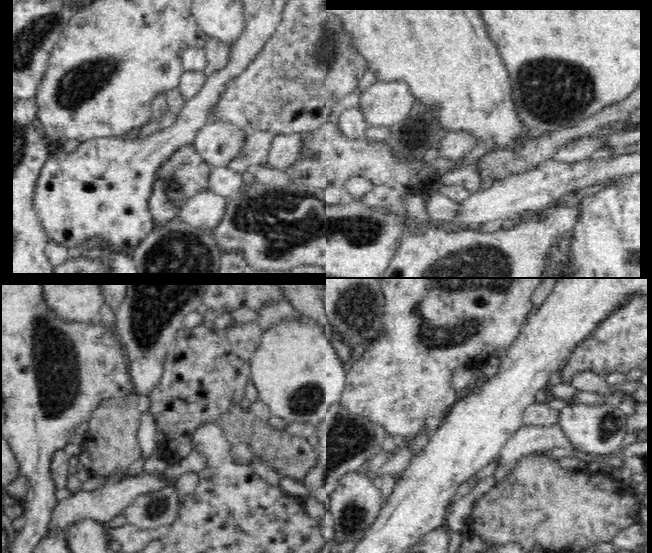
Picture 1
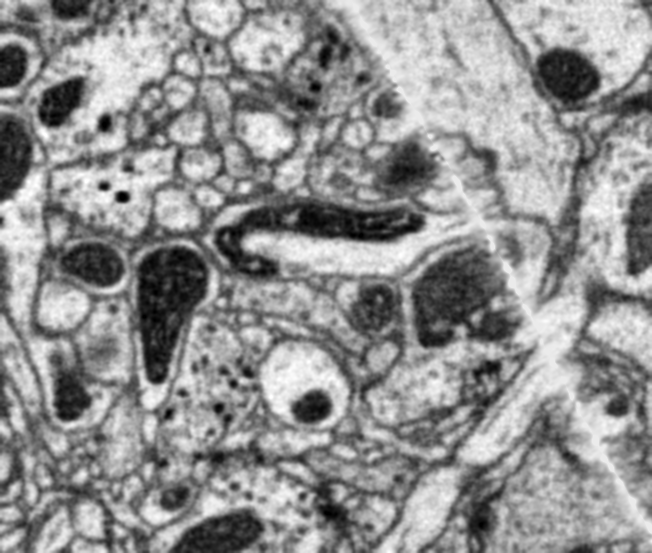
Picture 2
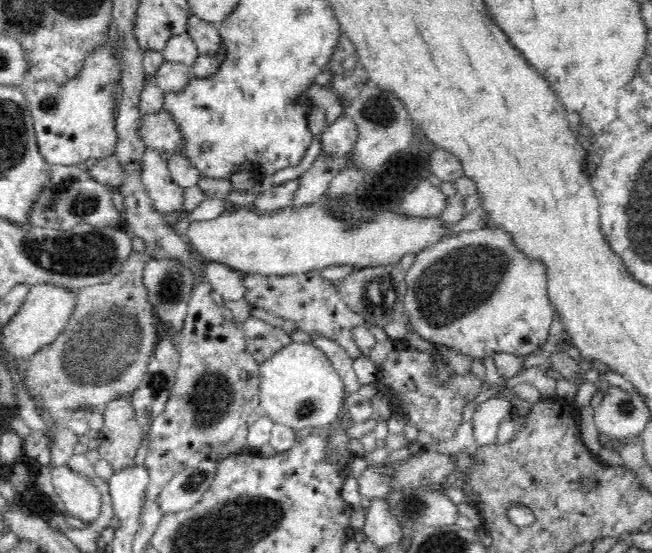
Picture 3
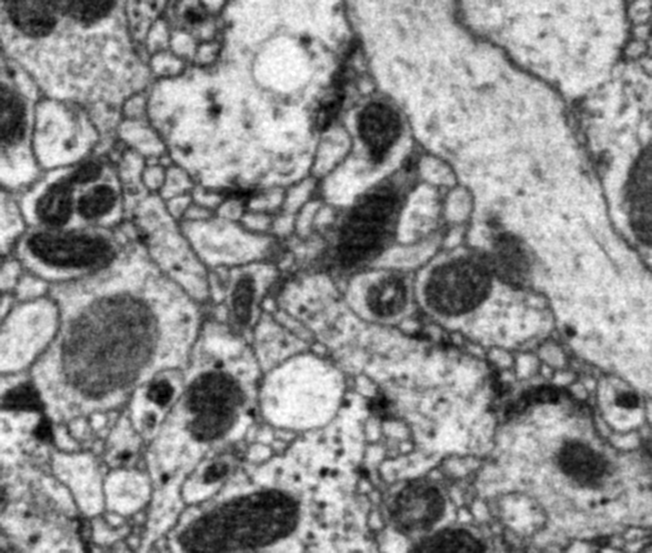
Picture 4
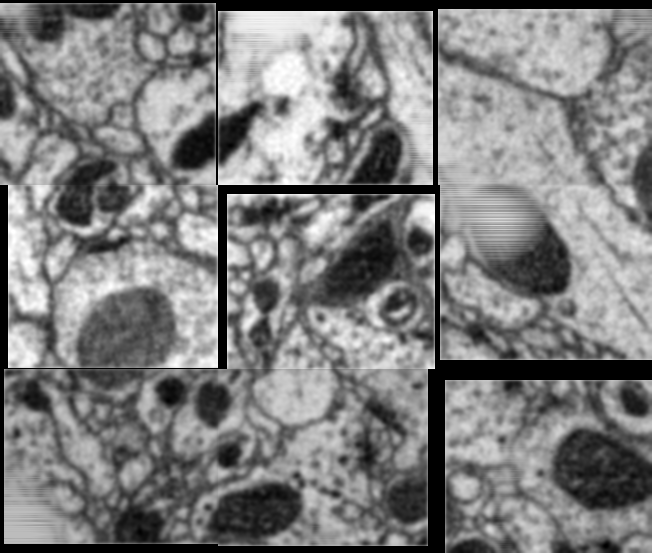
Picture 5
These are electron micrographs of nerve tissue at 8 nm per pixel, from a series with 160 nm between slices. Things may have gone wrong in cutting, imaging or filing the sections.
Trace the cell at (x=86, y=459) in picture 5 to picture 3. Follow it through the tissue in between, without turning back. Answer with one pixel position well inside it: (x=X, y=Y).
(x=83, y=500)

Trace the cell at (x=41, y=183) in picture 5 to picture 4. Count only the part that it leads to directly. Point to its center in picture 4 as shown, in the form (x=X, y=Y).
(x=64, y=132)

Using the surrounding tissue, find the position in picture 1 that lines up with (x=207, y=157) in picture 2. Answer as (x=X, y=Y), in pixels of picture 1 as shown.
(x=215, y=147)

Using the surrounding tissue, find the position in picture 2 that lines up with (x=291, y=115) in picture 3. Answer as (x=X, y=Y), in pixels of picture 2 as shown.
(x=295, y=121)

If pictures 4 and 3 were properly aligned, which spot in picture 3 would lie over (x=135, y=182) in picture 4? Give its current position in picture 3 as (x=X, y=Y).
(x=135, y=182)

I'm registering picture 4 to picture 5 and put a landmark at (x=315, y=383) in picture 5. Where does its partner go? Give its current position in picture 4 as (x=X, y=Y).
(x=322, y=391)

